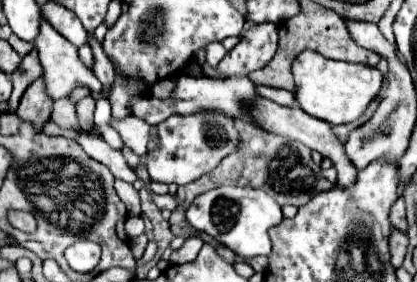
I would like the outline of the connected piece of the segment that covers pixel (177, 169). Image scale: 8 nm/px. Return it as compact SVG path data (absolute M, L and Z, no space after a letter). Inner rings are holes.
M200 111L194 115L170 115L156 127L156 131L160 137L160 147L156 149L156 153L148 153L144 163L148 167L150 181L158 183L190 183L212 171L220 163L220 159L236 151L238 145L238 133L232 125L232 119L220 113Z

